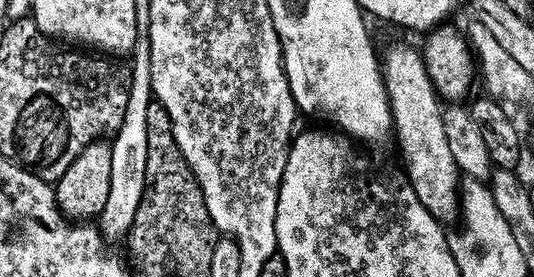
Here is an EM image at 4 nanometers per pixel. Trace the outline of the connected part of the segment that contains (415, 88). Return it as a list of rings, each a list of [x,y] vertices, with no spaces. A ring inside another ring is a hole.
[[[392,45],[388,54],[383,54],[382,72],[392,108],[394,141],[400,144],[400,153],[404,156],[402,169],[414,187],[414,195],[418,195],[422,207],[426,207],[437,221],[455,222],[461,216],[459,191],[462,174],[454,163],[454,155],[450,155],[442,101],[424,66],[423,52],[417,46],[415,49],[412,45]]]

